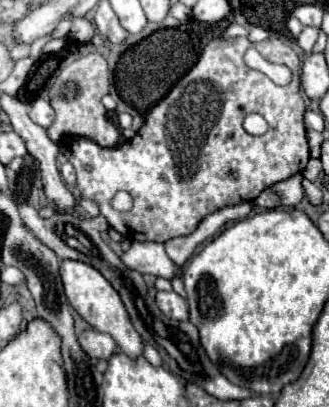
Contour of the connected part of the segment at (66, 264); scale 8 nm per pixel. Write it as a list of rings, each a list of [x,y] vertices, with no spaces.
[[[63,260],[61,262],[61,280],[63,280],[63,288],[65,288],[65,296],[71,302],[71,306],[75,308],[75,312],[89,322],[97,332],[105,332],[109,334],[119,350],[123,354],[127,354],[129,358],[139,358],[143,354],[143,340],[137,334],[137,330],[133,328],[129,314],[117,294],[117,290],[105,280],[105,276],[99,270],[93,270],[93,266],[77,262],[77,260]]]

